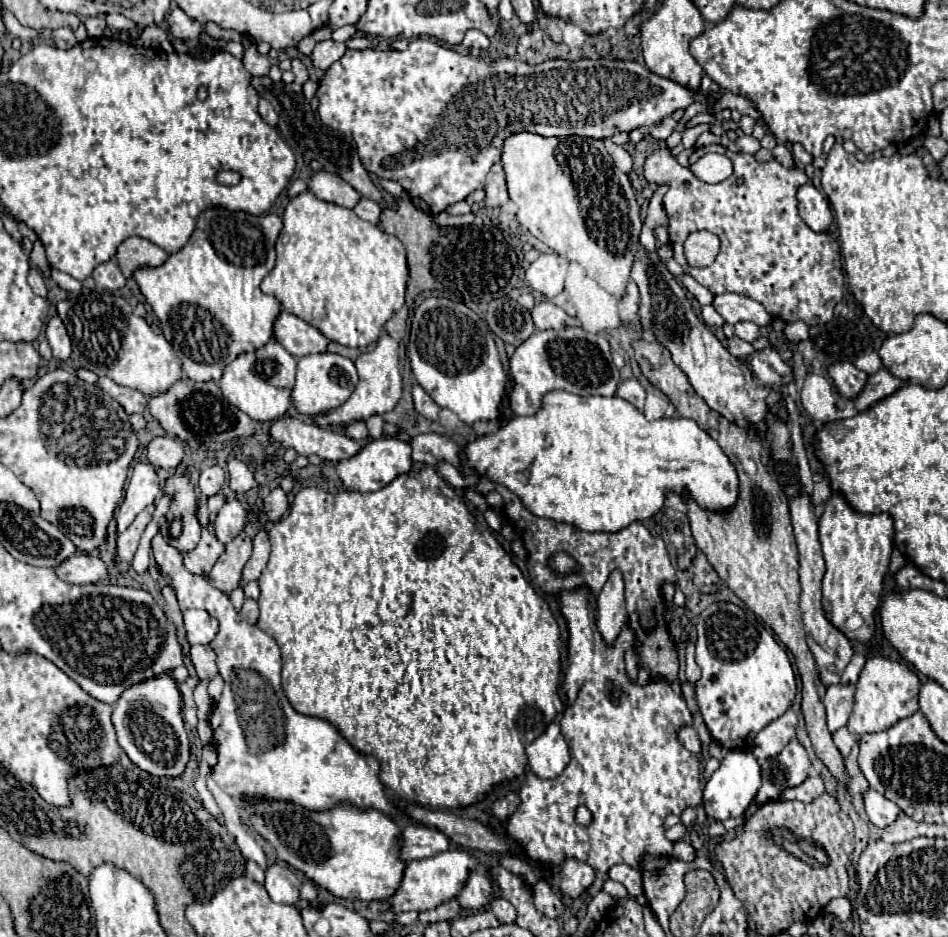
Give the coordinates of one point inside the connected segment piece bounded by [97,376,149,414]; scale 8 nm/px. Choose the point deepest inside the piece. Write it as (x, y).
(133, 401)

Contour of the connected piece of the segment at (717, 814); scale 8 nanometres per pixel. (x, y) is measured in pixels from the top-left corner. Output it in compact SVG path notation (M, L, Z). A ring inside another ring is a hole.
M729 750L727 756L721 760L721 766L713 772L713 776L705 784L703 808L709 818L719 822L727 818L737 818L749 808L759 786L761 786L761 768L755 756L749 750Z

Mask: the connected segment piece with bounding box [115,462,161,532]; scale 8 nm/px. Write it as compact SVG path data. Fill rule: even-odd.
M135 464L129 488L125 494L123 504L115 514L115 532L123 532L135 520L135 516L149 504L155 502L157 494L161 492L159 476L151 464Z

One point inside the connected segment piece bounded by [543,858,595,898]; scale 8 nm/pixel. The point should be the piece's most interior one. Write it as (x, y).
(575, 876)

